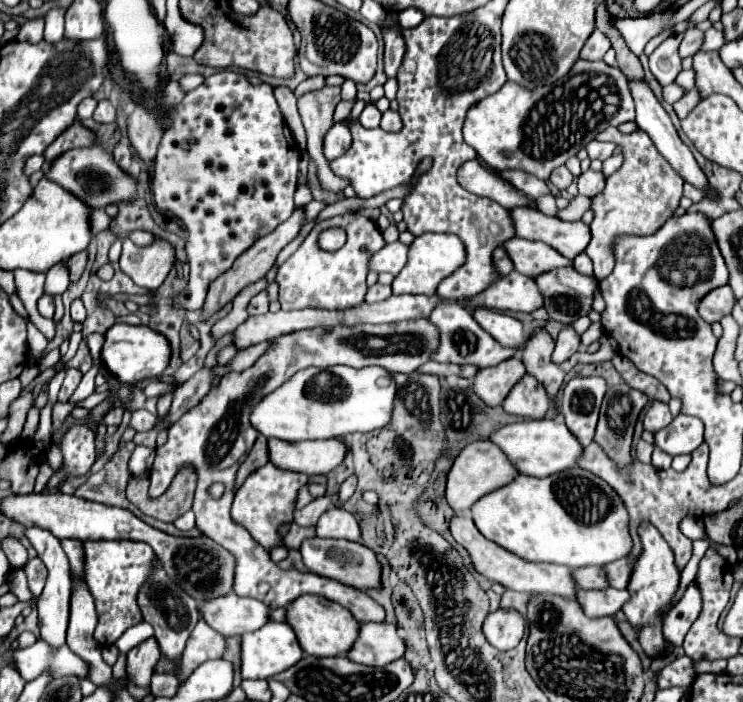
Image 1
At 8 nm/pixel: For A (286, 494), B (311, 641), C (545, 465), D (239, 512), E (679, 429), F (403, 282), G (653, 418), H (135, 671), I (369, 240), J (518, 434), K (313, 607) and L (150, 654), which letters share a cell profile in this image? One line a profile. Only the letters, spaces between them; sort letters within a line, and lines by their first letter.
A D
B K
C J
E
F
G
H L
I

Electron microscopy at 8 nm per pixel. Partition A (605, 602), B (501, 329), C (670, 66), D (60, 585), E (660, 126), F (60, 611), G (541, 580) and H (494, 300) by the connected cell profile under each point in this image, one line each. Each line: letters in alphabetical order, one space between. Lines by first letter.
A
B
C
D F
E
G
H

